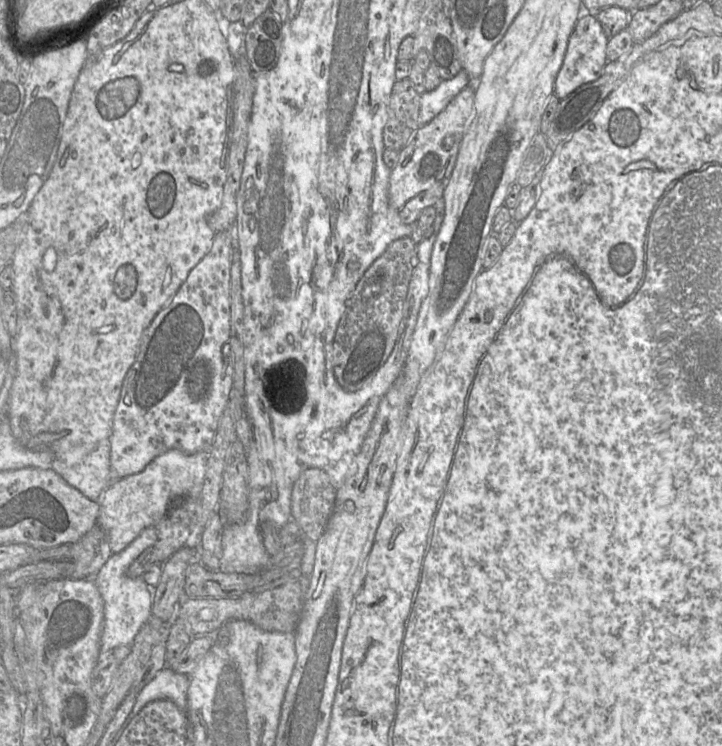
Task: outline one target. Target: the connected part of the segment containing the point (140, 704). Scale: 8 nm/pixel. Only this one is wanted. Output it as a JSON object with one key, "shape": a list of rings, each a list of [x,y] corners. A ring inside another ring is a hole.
{"shape":[[[166,666],[140,689],[135,705],[121,728],[125,729],[146,705],[156,700],[170,700],[185,710],[189,683],[189,675],[177,673]]]}

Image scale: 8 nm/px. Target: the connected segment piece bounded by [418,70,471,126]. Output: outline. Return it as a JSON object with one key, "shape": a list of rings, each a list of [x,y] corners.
{"shape":[[[461,70],[450,80],[442,80],[432,91],[425,91],[421,95],[418,122],[426,125],[441,113],[450,101],[465,87],[471,84],[471,79],[465,70]]]}

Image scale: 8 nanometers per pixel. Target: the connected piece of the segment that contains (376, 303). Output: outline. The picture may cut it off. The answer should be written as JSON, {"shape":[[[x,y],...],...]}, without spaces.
{"shape":[[[411,237],[394,241],[366,270],[346,301],[332,343],[331,369],[346,392],[361,389],[384,365],[398,337],[409,283],[417,264],[417,244]]]}

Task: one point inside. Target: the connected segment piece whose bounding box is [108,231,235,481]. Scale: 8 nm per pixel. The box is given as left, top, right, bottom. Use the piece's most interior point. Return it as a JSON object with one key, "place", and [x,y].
{"place":[174,394]}

